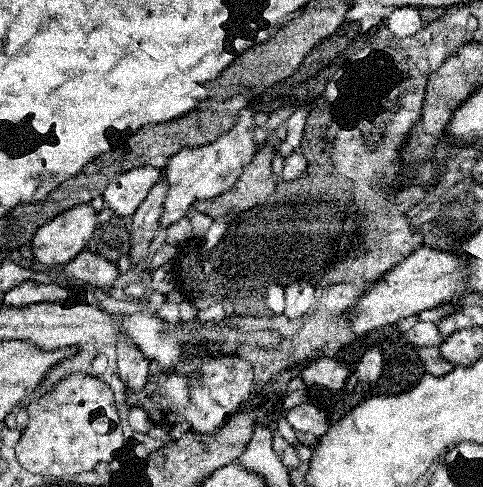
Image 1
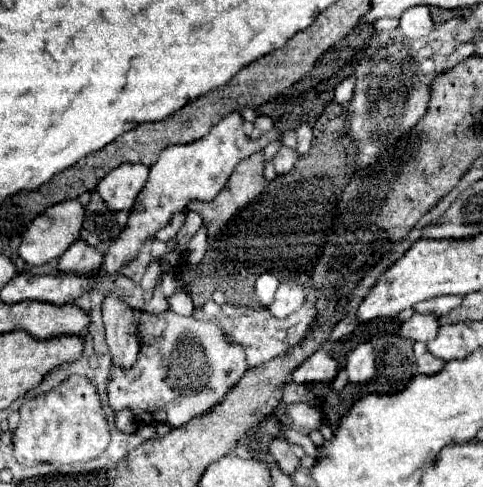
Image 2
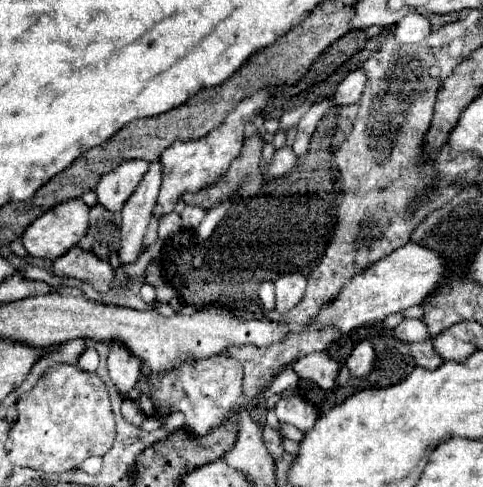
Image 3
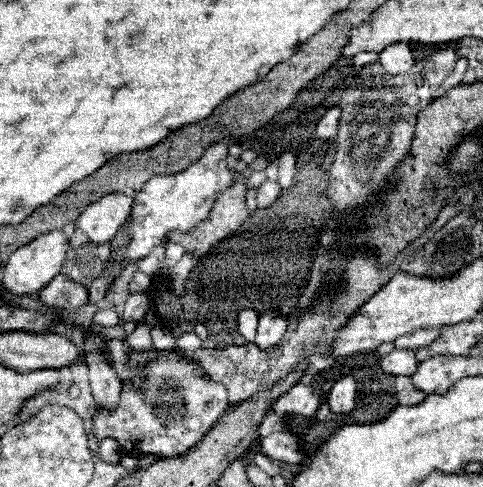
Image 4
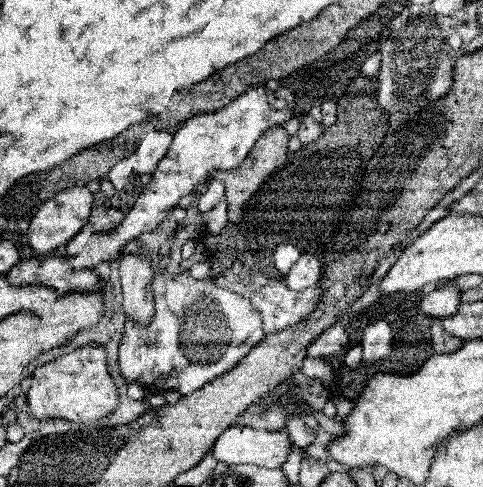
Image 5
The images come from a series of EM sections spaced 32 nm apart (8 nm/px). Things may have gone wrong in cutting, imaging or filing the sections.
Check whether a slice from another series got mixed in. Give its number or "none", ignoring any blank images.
none

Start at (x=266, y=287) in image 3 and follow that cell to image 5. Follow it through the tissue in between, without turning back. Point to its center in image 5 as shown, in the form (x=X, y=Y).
(x=286, y=256)

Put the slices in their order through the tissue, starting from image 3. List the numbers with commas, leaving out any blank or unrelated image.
3, 1, 4, 2, 5

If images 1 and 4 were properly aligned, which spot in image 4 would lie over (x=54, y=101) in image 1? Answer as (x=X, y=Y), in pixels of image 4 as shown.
(x=27, y=128)

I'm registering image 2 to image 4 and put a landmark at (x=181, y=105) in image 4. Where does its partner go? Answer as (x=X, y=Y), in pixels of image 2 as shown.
(x=199, y=72)

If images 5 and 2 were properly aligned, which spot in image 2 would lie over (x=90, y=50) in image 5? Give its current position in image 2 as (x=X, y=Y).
(x=74, y=64)

